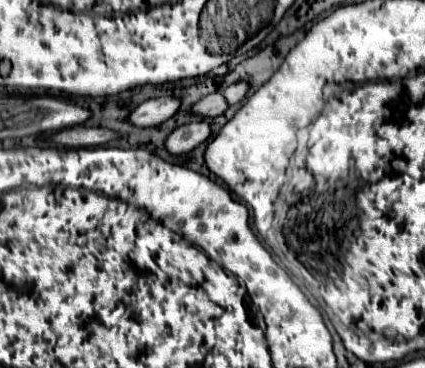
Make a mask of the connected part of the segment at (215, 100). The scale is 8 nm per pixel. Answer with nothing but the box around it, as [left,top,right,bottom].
[190,93,228,119]

